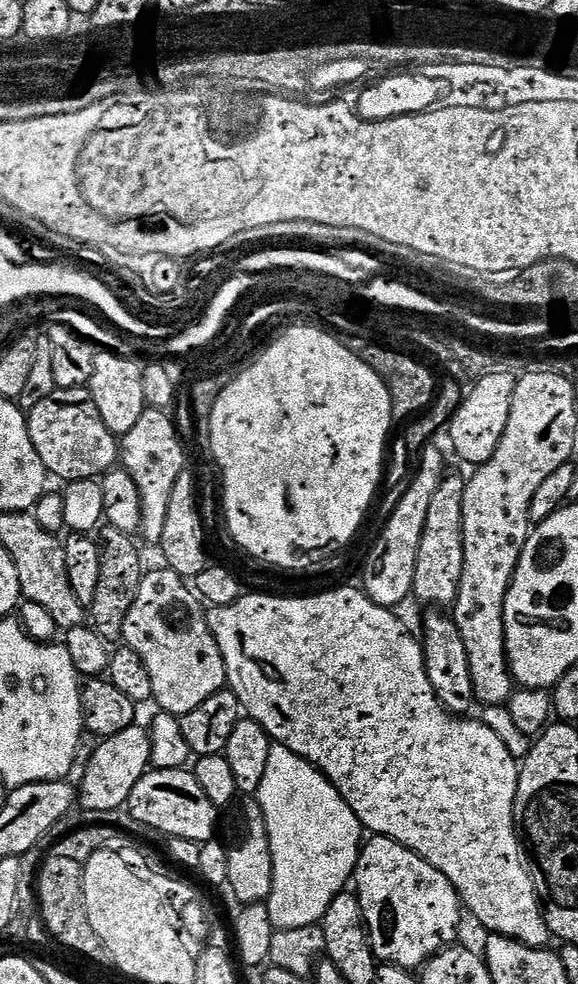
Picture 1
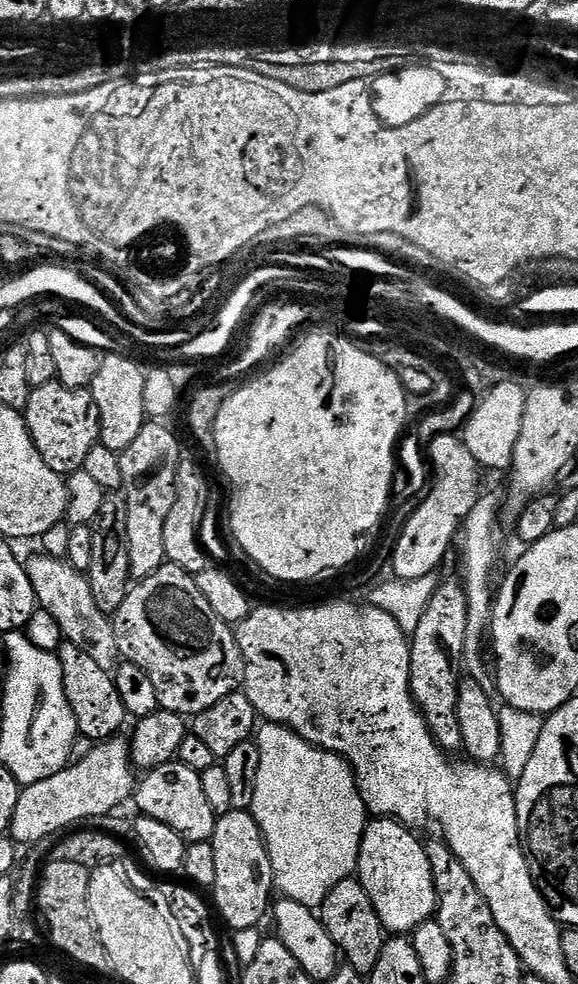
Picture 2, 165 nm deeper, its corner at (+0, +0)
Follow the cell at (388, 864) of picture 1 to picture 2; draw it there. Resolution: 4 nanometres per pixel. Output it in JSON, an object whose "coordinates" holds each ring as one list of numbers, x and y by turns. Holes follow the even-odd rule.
{"coordinates":[[372,818,364,826,364,837,360,843,358,879,366,894,370,894,370,902,374,902,374,910,385,933,388,934,411,934,416,931,418,925,433,919,436,914,436,887,428,849,425,841,420,841,416,836,419,835,413,829,391,818]]}

